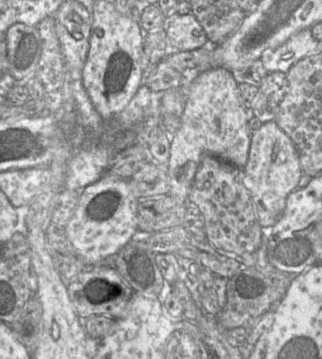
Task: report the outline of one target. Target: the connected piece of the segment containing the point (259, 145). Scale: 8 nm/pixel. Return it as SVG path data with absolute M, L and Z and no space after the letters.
M276 121L262 123L260 128L251 135L248 160L242 171L258 222L262 228L270 229L284 212L287 197L298 188L303 174L294 142Z

